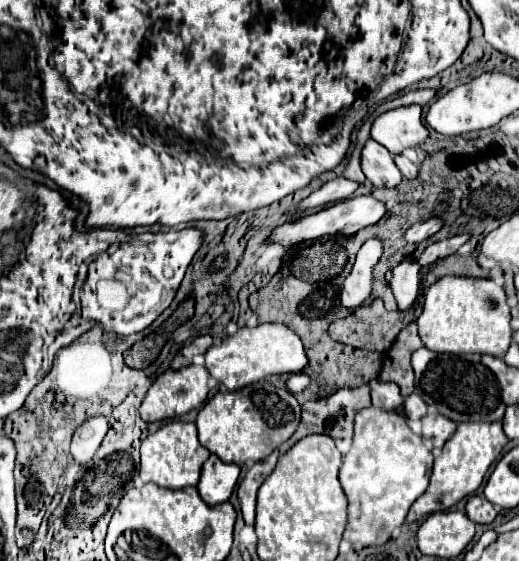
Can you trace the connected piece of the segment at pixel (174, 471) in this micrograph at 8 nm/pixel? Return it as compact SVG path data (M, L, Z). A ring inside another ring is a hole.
M169 421L159 431L151 433L141 445L141 479L145 483L157 483L169 489L181 489L197 485L201 465L209 457L209 451L197 441L195 423Z

